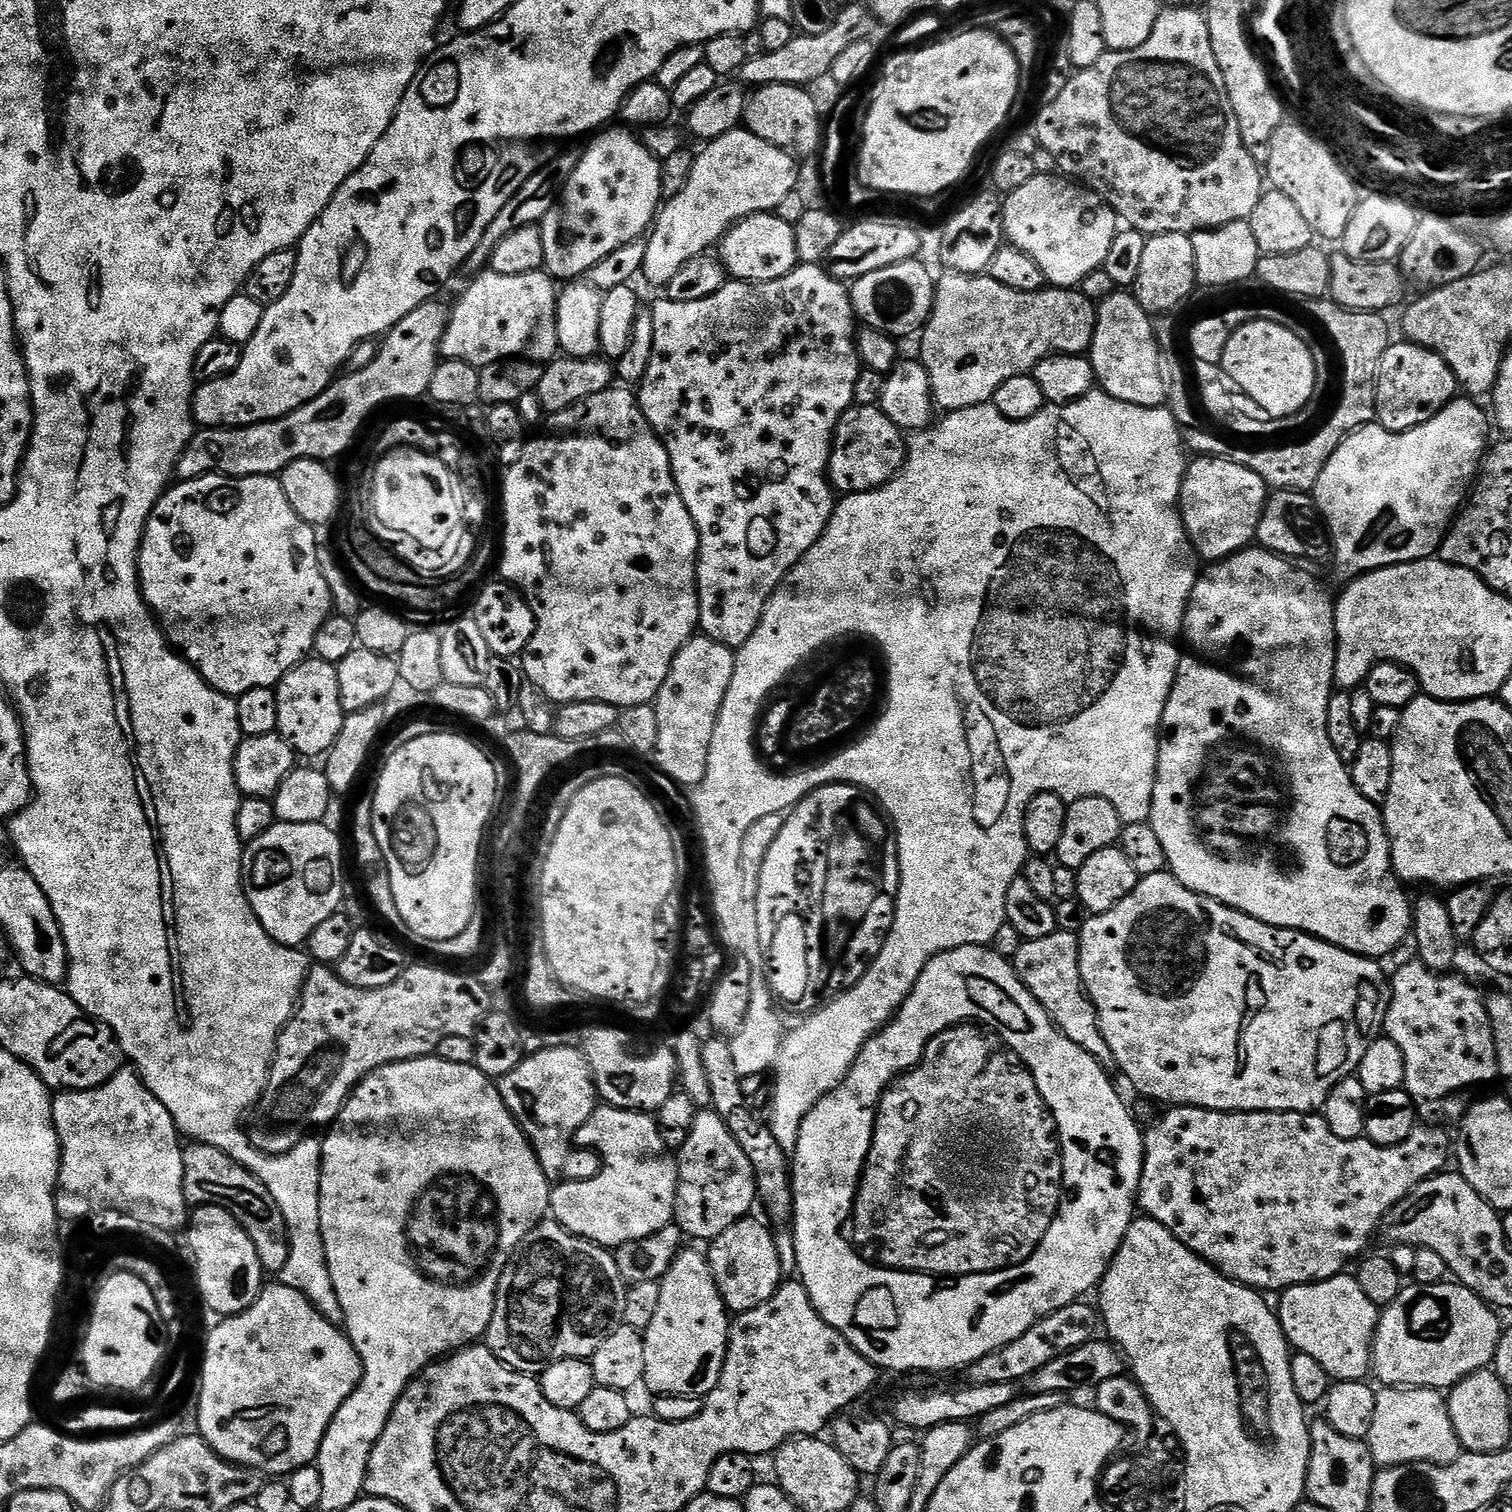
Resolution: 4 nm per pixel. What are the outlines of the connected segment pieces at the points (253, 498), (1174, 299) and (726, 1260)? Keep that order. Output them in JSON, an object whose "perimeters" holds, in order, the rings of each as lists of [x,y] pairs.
{"perimeters":[[[[213,474],[199,476],[193,480],[180,480],[173,483],[154,506],[144,527],[144,536],[140,540],[140,553],[136,559],[136,569],[140,575],[140,593],[143,594],[148,609],[156,617],[156,622],[164,631],[164,637],[168,639],[169,644],[200,673],[200,677],[215,692],[235,698],[246,694],[246,690],[275,688],[293,666],[309,659],[314,638],[322,622],[326,622],[333,611],[332,595],[326,586],[326,578],[318,566],[316,532],[317,529],[313,525],[298,518],[294,506],[290,506],[276,476]]],[[[1171,232],[1147,237],[1146,250],[1142,253],[1142,263],[1134,285],[1136,301],[1150,314],[1168,314],[1195,288],[1198,288],[1198,281],[1191,235],[1187,232]]],[[[745,1218],[734,1222],[730,1230],[711,1241],[709,1248],[712,1249],[707,1249],[706,1252],[708,1265],[714,1274],[714,1282],[729,1313],[732,1314],[754,1310],[754,1306],[762,1306],[762,1302],[769,1300],[782,1283],[776,1236],[767,1228],[769,1225],[763,1219],[752,1219]]]]}

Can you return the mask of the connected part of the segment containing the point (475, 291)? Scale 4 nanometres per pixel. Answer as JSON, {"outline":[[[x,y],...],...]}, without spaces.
{"outline":[[[491,270],[481,271],[472,280],[472,285],[451,305],[448,325],[440,343],[440,355],[446,360],[473,364],[477,370],[497,360],[523,358],[533,362],[548,362],[558,352],[556,329],[557,281],[541,270],[530,274],[498,274]]]}

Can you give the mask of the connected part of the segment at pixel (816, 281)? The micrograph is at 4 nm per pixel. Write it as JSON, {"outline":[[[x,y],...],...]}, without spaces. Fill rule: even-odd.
{"outline":[[[797,263],[795,270],[790,274],[786,274],[782,278],[774,278],[770,282],[752,284],[748,280],[732,280],[724,284],[722,290],[718,290],[718,294],[710,294],[710,298],[698,298],[698,302],[674,302],[667,298],[661,298],[657,304],[651,305],[651,310],[654,318],[654,354],[650,354],[650,366],[646,366],[644,379],[638,385],[638,403],[648,420],[648,425],[656,431],[656,435],[660,437],[660,441],[663,442],[664,448],[668,452],[672,477],[682,494],[682,502],[686,502],[686,510],[690,510],[690,518],[694,518],[696,533],[700,535],[700,555],[696,557],[696,593],[700,596],[699,631],[705,636],[714,638],[714,642],[722,642],[727,648],[738,650],[744,645],[746,638],[750,638],[750,634],[754,634],[754,630],[762,618],[762,610],[766,610],[766,602],[774,594],[774,590],[780,585],[782,578],[786,578],[792,571],[792,567],[808,553],[810,546],[814,546],[814,542],[818,542],[818,538],[822,538],[832,517],[832,511],[836,509],[838,503],[837,493],[834,491],[832,483],[828,481],[827,473],[828,459],[832,453],[832,435],[836,432],[840,415],[854,403],[854,382],[858,382],[858,374],[862,367],[860,356],[856,352],[858,321],[856,313],[852,311],[852,294],[849,285],[845,281],[835,280],[828,273],[827,267],[819,264]]]}

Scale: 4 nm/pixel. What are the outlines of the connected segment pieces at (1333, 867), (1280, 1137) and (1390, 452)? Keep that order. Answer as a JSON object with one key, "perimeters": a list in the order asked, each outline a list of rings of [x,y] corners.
{"perimeters":[[[[1259,546],[1243,548],[1225,560],[1209,563],[1205,568],[1208,569],[1205,572],[1203,569],[1197,575],[1196,585],[1188,599],[1188,608],[1184,611],[1182,640],[1186,651],[1181,655],[1174,686],[1164,704],[1160,723],[1158,766],[1150,823],[1154,834],[1158,834],[1162,842],[1162,850],[1166,850],[1167,871],[1178,882],[1182,882],[1182,886],[1217,900],[1228,908],[1245,912],[1250,918],[1264,924],[1275,928],[1294,928],[1359,956],[1391,957],[1411,933],[1413,901],[1408,900],[1407,894],[1400,889],[1401,881],[1392,871],[1392,843],[1388,841],[1381,809],[1358,794],[1349,765],[1338,758],[1338,750],[1330,746],[1330,734],[1326,734],[1326,706],[1330,706],[1334,691],[1336,661],[1334,596],[1291,559]]],[[[1172,1106],[1165,1112],[1168,1113],[1160,1121],[1157,1119],[1151,1125],[1152,1129],[1144,1132],[1144,1169],[1140,1175],[1139,1207],[1154,1214],[1154,1219],[1162,1222],[1162,1226],[1166,1226],[1166,1230],[1170,1230],[1178,1242],[1185,1244],[1208,1264],[1214,1265],[1222,1275],[1264,1294],[1276,1294],[1285,1288],[1313,1284],[1315,1280],[1329,1280],[1332,1276],[1341,1275],[1345,1271],[1344,1263],[1351,1256],[1359,1257],[1365,1251],[1363,1248],[1367,1246],[1368,1239],[1375,1232],[1377,1235],[1386,1213],[1399,1200],[1409,1196],[1423,1180],[1445,1171],[1444,1151],[1447,1148],[1449,1151],[1450,1148],[1450,1136],[1440,1126],[1418,1126],[1410,1134],[1410,1138],[1387,1148],[1378,1146],[1367,1138],[1338,1138],[1330,1130],[1323,1115],[1310,1112],[1212,1112],[1209,1108],[1187,1106]]],[[[1457,398],[1455,400],[1451,400],[1449,404],[1444,406],[1442,411],[1440,411],[1438,414],[1434,414],[1434,418],[1430,418],[1430,422],[1422,422],[1422,426],[1414,426],[1414,430],[1406,430],[1405,432],[1391,432],[1390,430],[1383,428],[1383,426],[1378,422],[1370,423],[1364,428],[1357,430],[1357,432],[1351,432],[1350,435],[1342,442],[1342,446],[1338,446],[1338,450],[1334,450],[1334,454],[1330,454],[1330,462],[1326,462],[1326,466],[1318,478],[1318,482],[1316,483],[1316,487],[1314,489],[1314,496],[1318,501],[1318,507],[1321,513],[1328,514],[1328,512],[1333,512],[1333,514],[1336,515],[1336,532],[1334,528],[1334,556],[1336,552],[1336,564],[1338,567],[1340,567],[1340,572],[1342,575],[1348,576],[1347,578],[1359,578],[1363,576],[1365,572],[1373,572],[1379,568],[1389,568],[1395,564],[1411,564],[1414,560],[1427,560],[1437,555],[1440,543],[1444,541],[1444,535],[1447,534],[1454,517],[1457,515],[1457,513],[1459,513],[1462,505],[1465,503],[1466,497],[1470,492],[1470,485],[1473,483],[1473,481],[1475,481],[1478,475],[1480,462],[1484,459],[1484,454],[1490,447],[1490,439],[1488,440],[1488,420],[1490,424],[1490,416],[1489,413],[1487,416],[1487,414],[1484,413],[1483,410],[1476,404],[1479,403],[1472,398]]]]}

